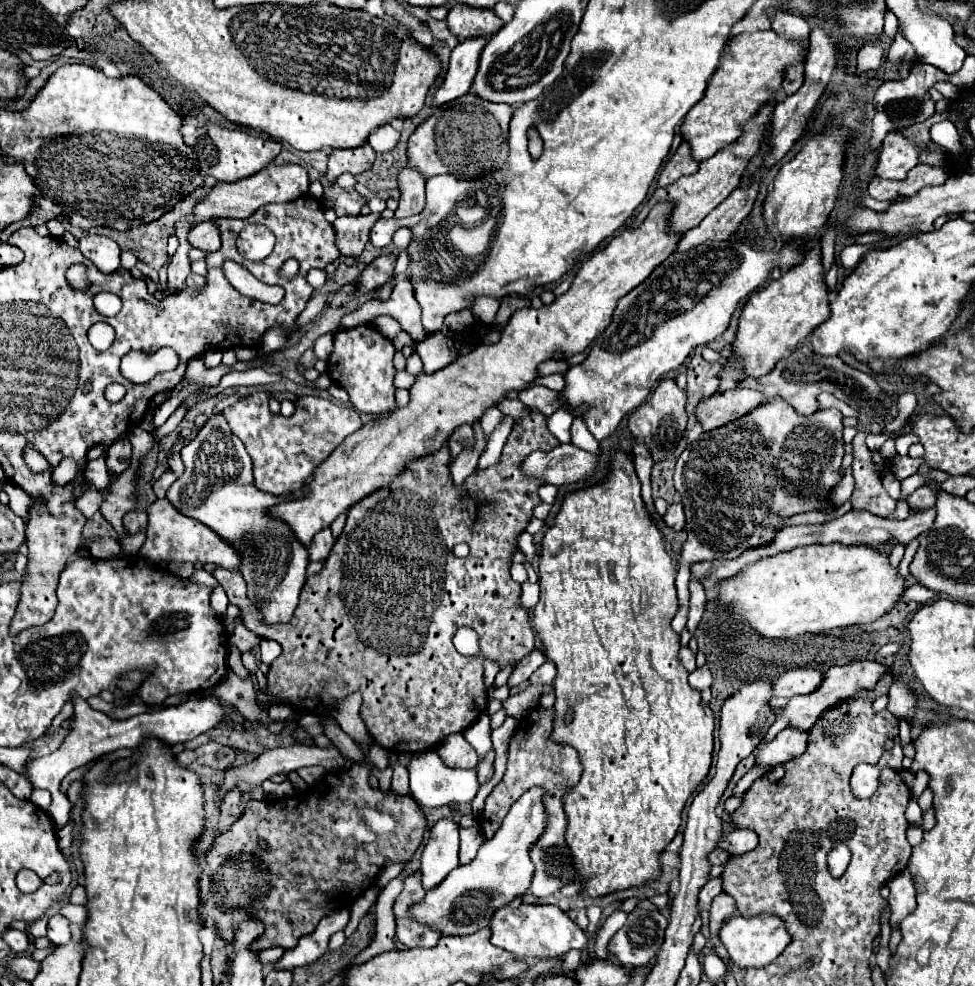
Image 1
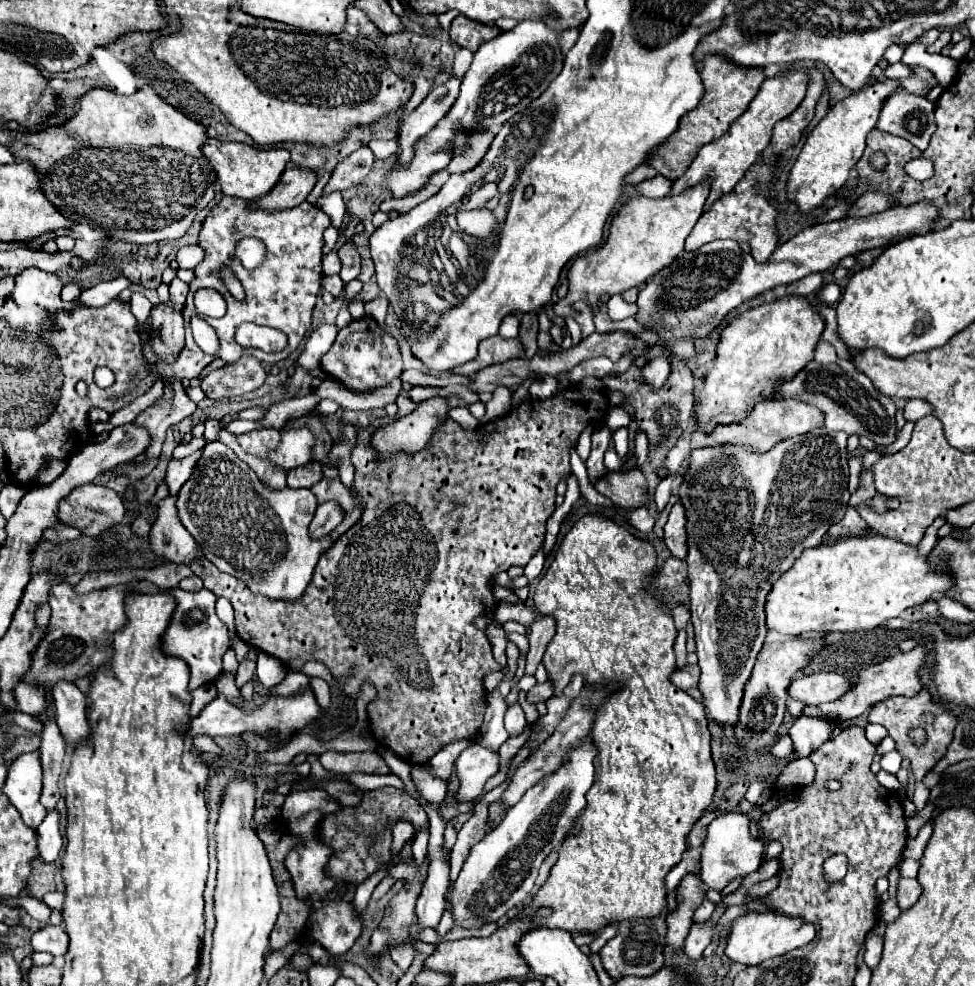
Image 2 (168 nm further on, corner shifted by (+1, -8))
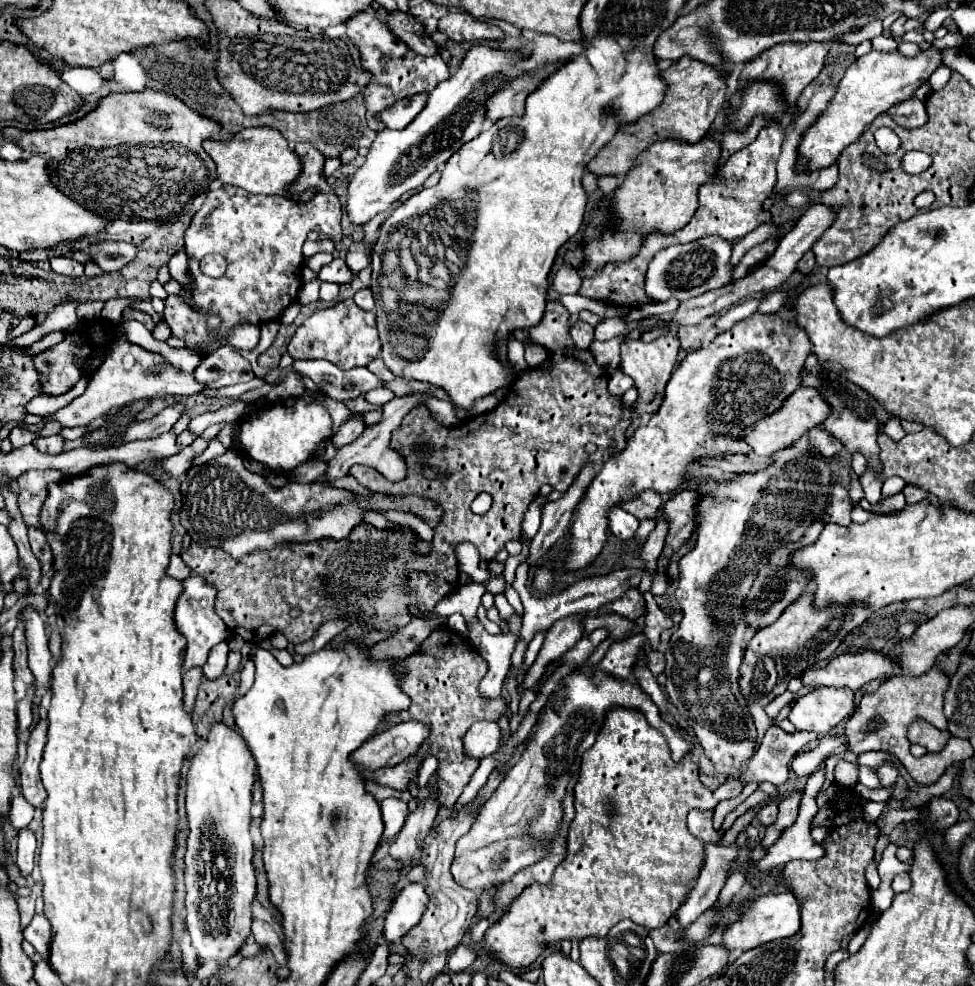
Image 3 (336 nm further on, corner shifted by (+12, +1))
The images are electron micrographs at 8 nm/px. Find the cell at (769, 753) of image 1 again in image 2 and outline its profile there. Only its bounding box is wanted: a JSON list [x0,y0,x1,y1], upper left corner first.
[789,717,833,759]

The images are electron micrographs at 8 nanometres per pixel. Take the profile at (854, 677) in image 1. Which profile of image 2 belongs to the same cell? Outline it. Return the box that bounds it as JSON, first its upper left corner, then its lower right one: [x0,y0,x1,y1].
[803,645,927,725]

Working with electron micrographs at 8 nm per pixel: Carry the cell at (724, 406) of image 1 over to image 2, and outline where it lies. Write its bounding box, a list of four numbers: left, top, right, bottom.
[707,399,823,451]

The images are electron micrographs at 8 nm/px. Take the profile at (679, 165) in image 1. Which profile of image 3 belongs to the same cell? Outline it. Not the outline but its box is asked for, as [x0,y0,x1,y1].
[598,176,618,194]

